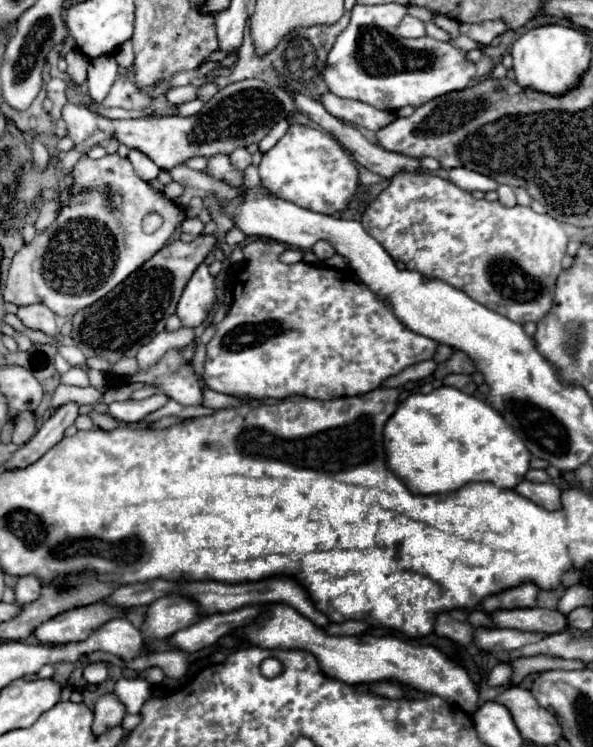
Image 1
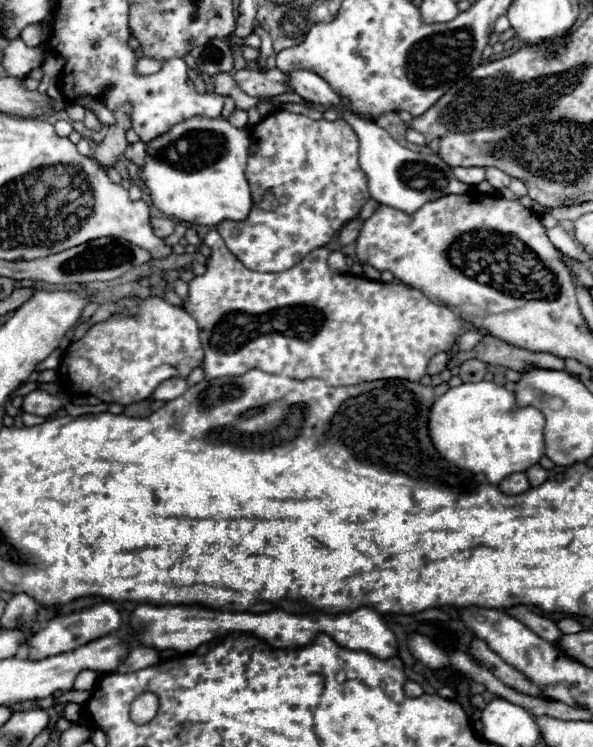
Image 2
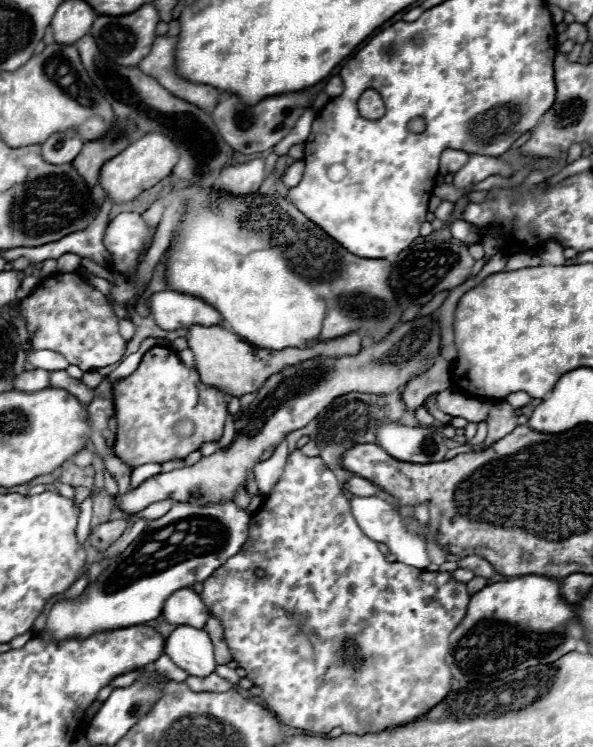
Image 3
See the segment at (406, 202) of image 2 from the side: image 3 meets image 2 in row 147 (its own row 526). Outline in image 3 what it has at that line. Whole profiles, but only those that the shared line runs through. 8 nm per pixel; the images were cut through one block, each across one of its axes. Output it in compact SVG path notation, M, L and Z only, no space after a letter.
M354 496L350 500L350 508L352 508L352 516L358 522L358 526L362 528L362 532L374 540L374 542L382 542L390 548L390 552L398 558L398 562L414 566L414 568L426 568L430 564L428 552L426 552L426 538L420 538L418 534L412 534L406 530L404 526L404 518L400 516L400 512L388 504L386 500L378 498L378 496Z

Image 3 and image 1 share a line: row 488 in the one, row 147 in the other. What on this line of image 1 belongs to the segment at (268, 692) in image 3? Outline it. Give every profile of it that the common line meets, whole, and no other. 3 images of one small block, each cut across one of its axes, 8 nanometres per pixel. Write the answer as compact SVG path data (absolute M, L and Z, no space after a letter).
M292 124L278 144L264 152L258 172L262 186L272 194L320 214L346 210L360 186L358 166L350 152L344 150L344 146L330 132L302 124Z

